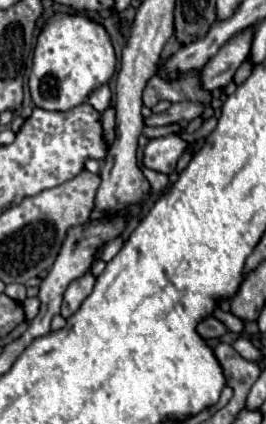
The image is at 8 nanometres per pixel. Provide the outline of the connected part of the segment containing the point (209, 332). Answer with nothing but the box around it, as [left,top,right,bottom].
[197,317,227,339]

